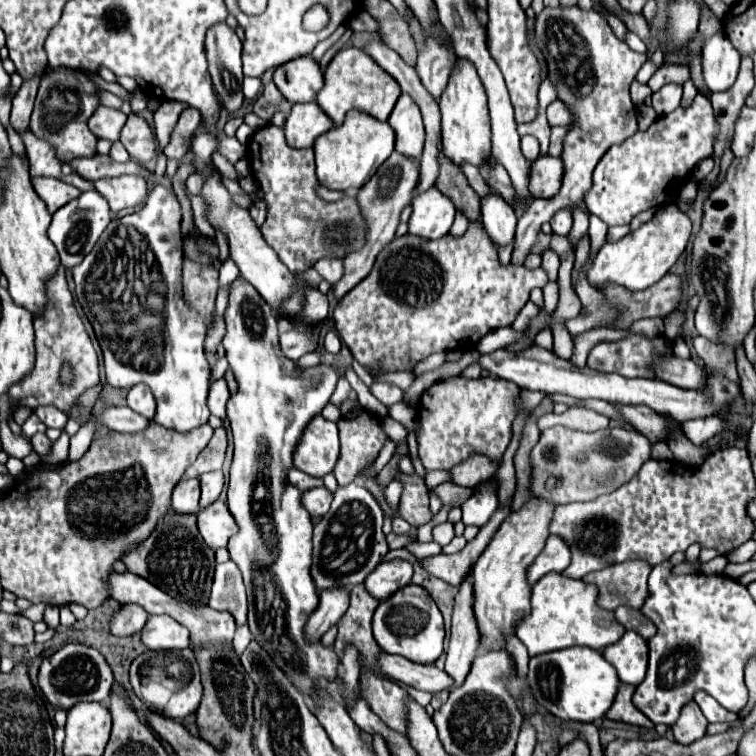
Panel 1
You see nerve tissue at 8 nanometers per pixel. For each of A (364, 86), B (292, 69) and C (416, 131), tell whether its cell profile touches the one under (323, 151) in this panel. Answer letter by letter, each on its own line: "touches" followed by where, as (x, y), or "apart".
A: touches (365, 112)
B: apart
C: touches (395, 134)

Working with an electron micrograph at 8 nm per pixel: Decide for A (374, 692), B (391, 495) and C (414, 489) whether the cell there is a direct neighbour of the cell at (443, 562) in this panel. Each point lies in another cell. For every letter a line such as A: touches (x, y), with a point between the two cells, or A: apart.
A: apart
B: apart
C: apart

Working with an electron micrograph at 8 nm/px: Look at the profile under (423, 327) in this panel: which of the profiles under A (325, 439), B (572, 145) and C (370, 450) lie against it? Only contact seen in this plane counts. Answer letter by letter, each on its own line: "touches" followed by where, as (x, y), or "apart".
A: apart
B: touches (516, 266)
C: apart

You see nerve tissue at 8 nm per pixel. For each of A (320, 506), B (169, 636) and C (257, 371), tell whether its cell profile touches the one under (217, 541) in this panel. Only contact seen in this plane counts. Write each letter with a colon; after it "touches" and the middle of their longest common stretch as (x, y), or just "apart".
A: apart
B: apart
C: touches (234, 521)

